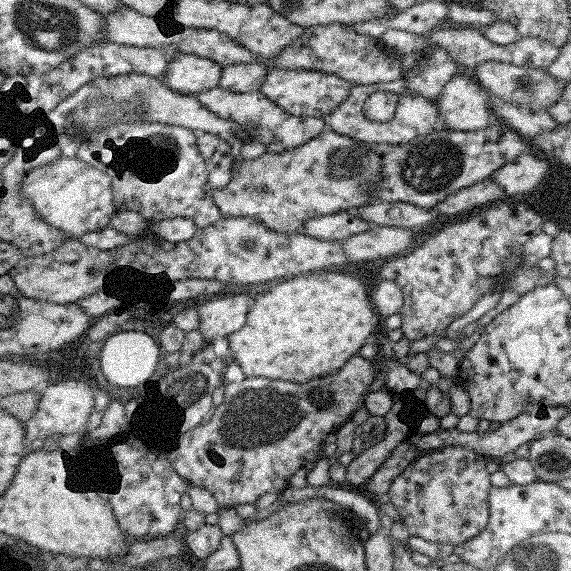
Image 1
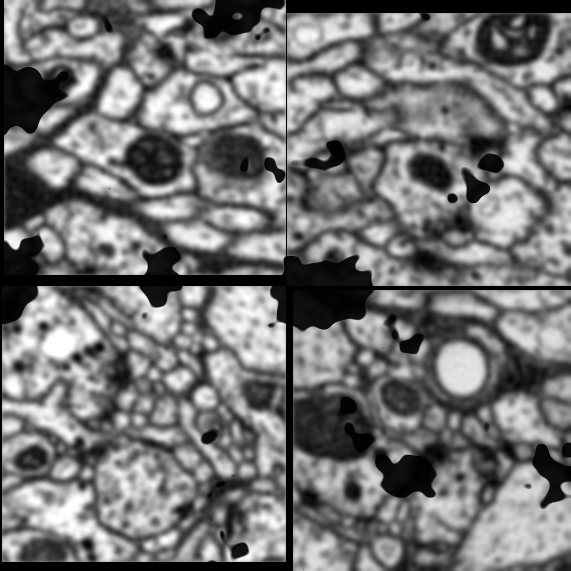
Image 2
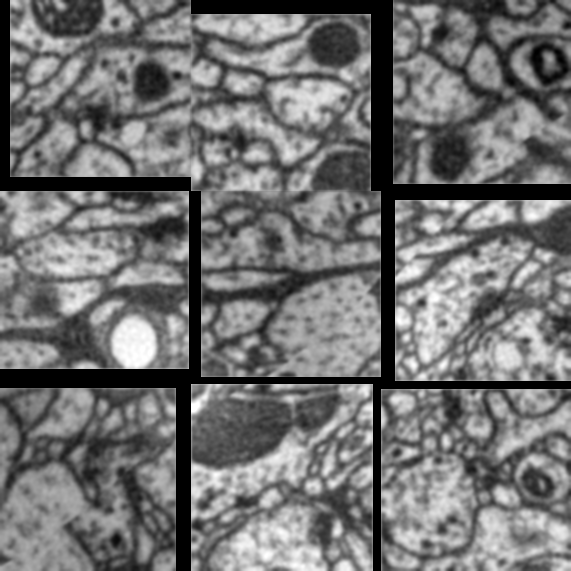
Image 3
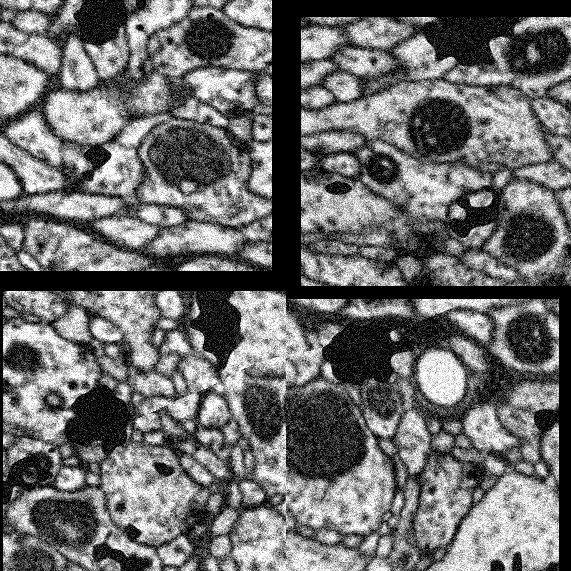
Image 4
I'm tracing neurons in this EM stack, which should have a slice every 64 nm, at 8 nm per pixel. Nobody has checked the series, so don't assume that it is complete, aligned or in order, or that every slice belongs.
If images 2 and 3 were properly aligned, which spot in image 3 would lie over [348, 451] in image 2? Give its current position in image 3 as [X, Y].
[214, 454]

